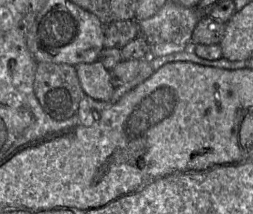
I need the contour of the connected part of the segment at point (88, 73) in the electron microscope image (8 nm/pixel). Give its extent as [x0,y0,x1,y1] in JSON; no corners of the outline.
[74,62,115,101]

